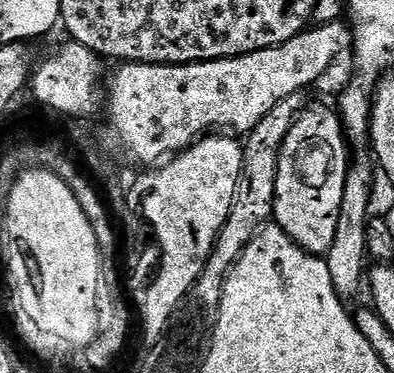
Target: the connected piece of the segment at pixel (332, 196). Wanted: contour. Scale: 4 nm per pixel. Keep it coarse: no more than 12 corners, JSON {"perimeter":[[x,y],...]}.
{"perimeter":[[311,103],[284,138],[273,223],[311,254],[336,238],[348,141]]}

